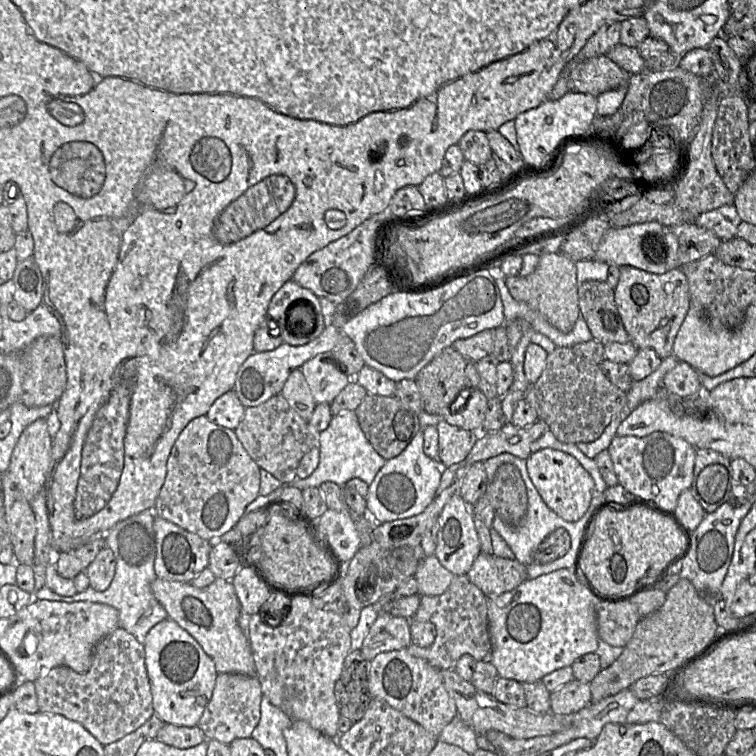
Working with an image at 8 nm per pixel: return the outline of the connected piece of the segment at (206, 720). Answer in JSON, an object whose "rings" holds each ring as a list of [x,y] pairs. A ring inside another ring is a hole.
{"rings":[[[218,673],[212,698],[198,724],[206,740],[230,745],[235,739],[250,738],[260,721],[262,697],[261,685],[256,676]]]}

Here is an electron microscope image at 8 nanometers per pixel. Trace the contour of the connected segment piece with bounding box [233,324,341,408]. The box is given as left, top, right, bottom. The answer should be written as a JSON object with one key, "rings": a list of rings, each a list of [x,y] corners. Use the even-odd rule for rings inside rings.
{"rings":[[[327,324],[323,332],[307,344],[289,345],[283,342],[274,350],[254,351],[240,366],[233,391],[245,408],[264,403],[271,397],[281,393],[287,378],[293,370],[300,369],[305,362],[318,354],[331,353],[340,333],[339,328],[332,324]]]}

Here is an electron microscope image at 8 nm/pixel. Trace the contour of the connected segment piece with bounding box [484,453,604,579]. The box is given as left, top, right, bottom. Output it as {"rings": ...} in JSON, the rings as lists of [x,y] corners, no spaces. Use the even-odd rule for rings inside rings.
{"rings":[[[503,453],[486,460],[484,462],[484,467],[485,467],[488,483],[493,480],[496,471],[503,464],[508,464],[508,463],[513,464],[520,471],[521,477],[526,486],[527,497],[528,497],[528,508],[527,508],[526,515],[521,520],[519,526],[511,527],[506,525],[502,521],[502,519],[495,514],[492,528],[494,528],[497,531],[497,533],[504,539],[504,541],[507,543],[507,545],[514,553],[516,560],[526,566],[528,579],[534,579],[537,578],[538,576],[548,574],[562,568],[571,568],[573,566],[574,556],[575,556],[578,542],[581,538],[583,526],[586,520],[588,519],[588,517],[590,516],[591,512],[593,511],[594,507],[596,506],[598,500],[604,496],[603,494],[595,493],[586,513],[578,521],[567,522],[561,517],[559,517],[554,511],[552,511],[543,501],[542,497],[540,496],[539,492],[537,491],[535,485],[533,484],[529,476],[526,462],[527,462],[526,460],[513,456],[509,453]],[[558,528],[564,528],[565,530],[567,530],[567,532],[570,535],[571,545],[568,552],[564,556],[546,564],[533,563],[533,553],[535,552],[537,547],[550,533],[552,533]]]}

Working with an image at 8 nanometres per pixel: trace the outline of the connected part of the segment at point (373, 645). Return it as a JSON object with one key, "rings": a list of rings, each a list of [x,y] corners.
{"rings":[[[390,613],[379,614],[363,642],[364,657],[371,662],[381,653],[408,648],[411,644],[410,622]]]}

